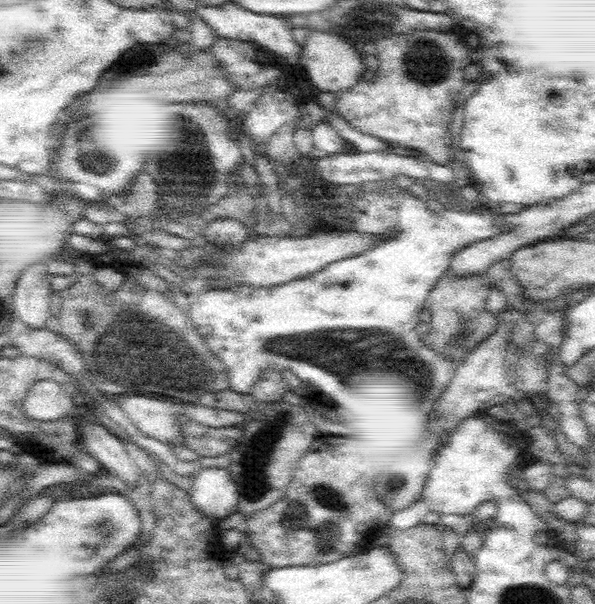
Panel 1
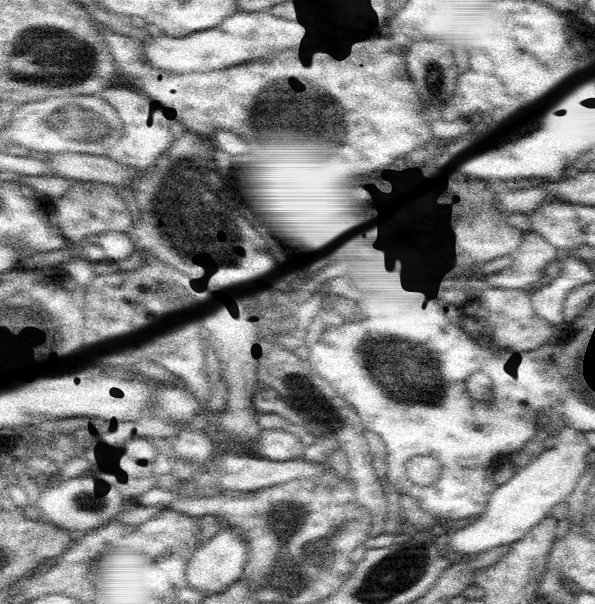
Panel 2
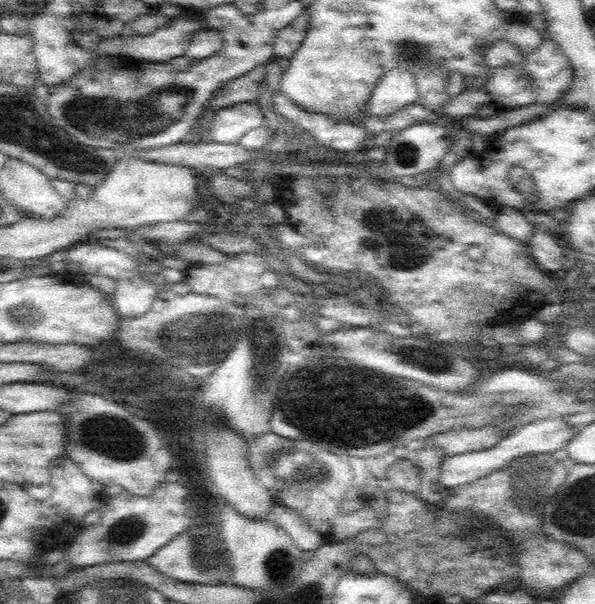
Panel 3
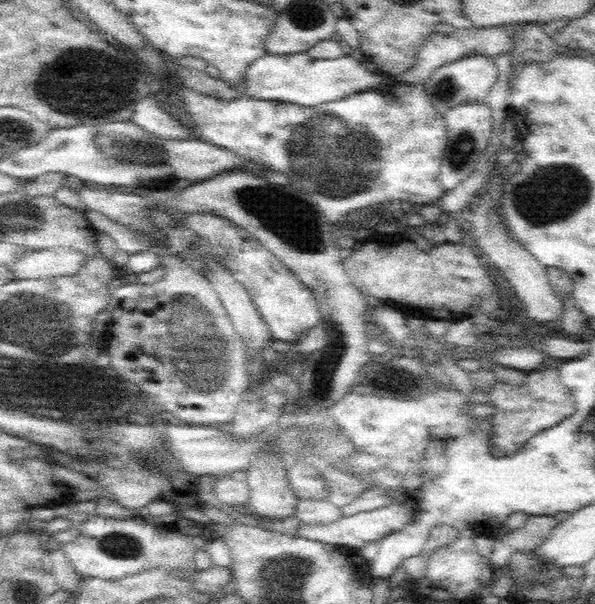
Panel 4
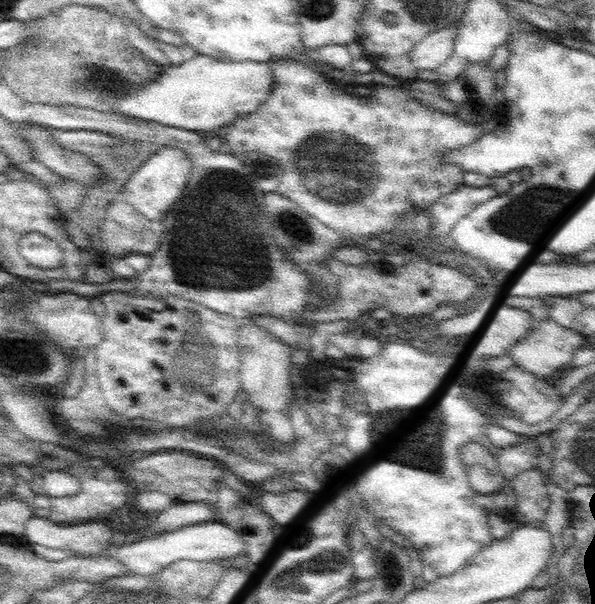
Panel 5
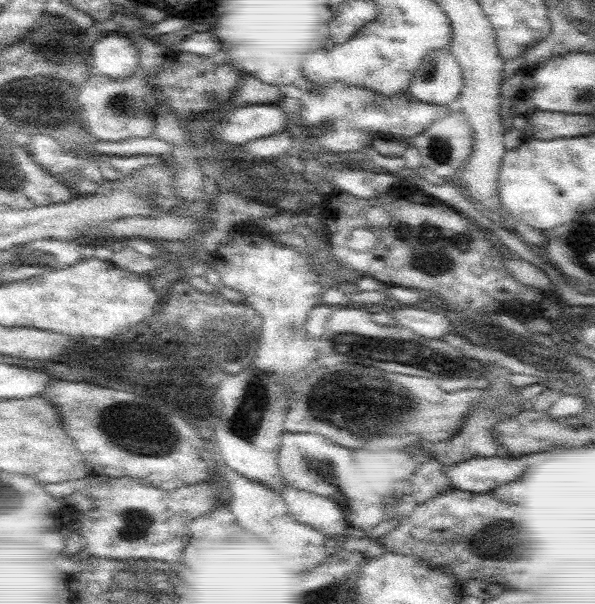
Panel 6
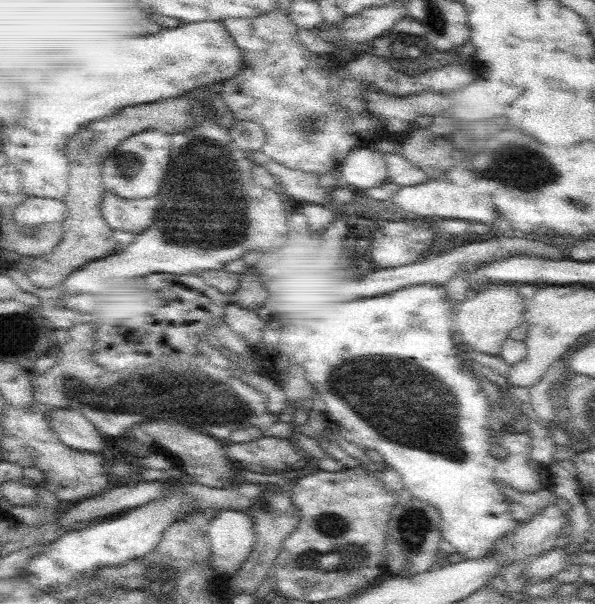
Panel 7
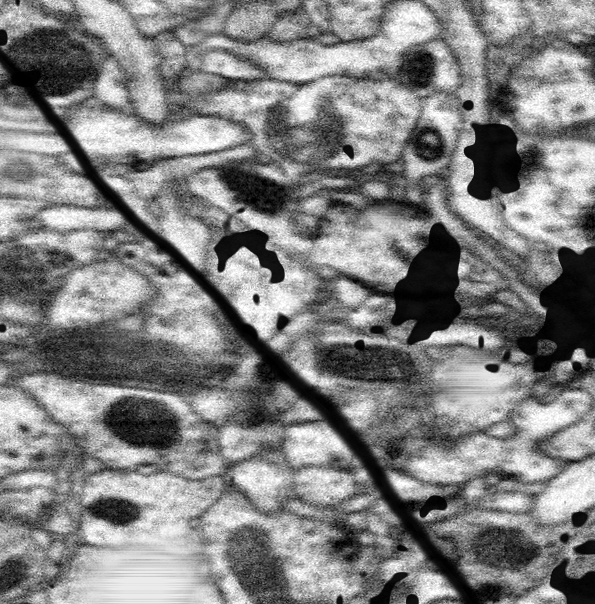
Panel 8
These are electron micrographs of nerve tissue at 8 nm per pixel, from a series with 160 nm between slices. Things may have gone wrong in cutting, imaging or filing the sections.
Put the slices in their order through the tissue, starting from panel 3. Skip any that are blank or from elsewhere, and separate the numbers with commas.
3, 6, 8, 4, 2, 5, 7, 1

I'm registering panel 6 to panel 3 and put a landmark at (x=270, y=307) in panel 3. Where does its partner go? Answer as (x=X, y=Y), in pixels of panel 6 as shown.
(x=305, y=305)

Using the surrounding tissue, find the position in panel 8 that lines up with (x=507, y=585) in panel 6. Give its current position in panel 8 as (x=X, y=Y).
(x=490, y=599)

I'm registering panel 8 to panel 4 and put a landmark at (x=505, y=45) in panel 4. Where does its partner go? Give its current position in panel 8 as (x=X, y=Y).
(x=477, y=17)

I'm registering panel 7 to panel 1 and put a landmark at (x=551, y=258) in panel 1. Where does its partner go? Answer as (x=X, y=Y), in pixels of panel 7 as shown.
(x=574, y=297)

